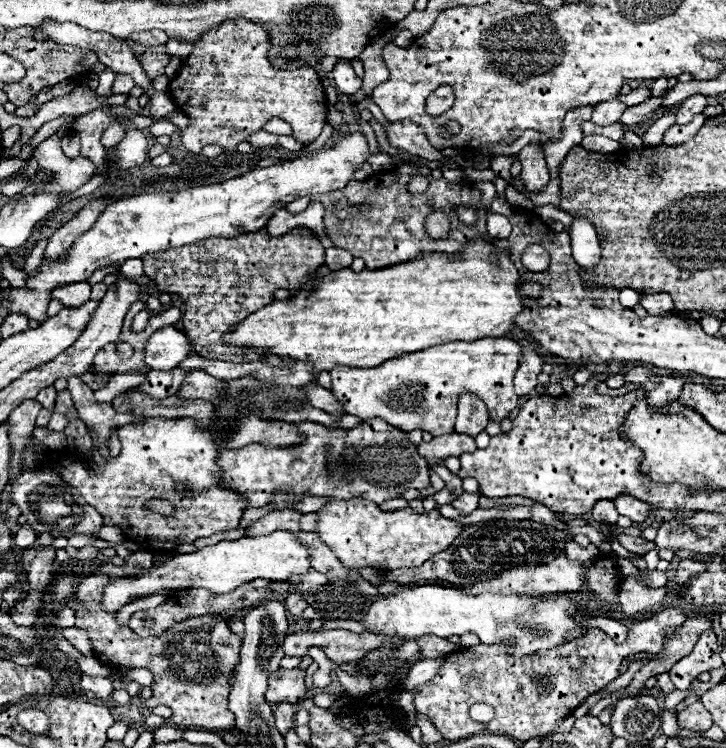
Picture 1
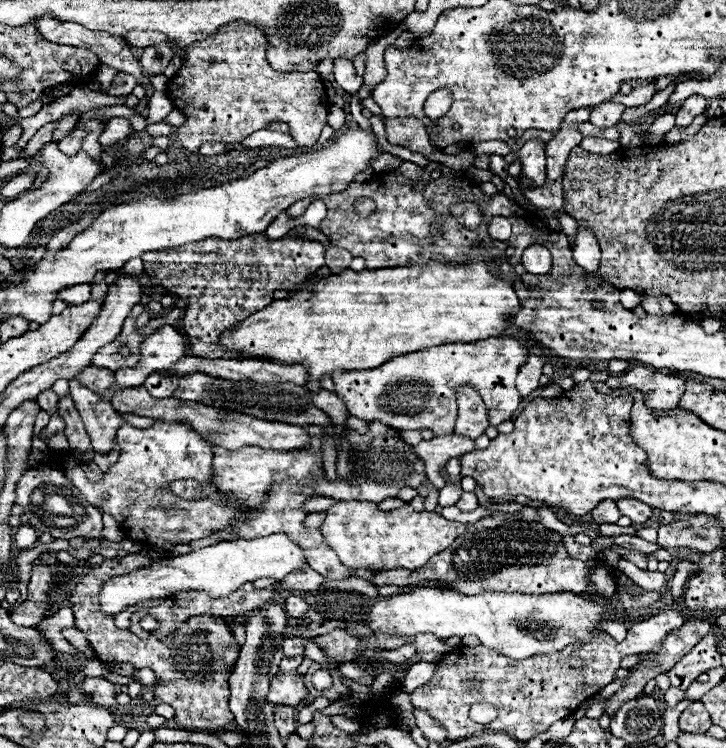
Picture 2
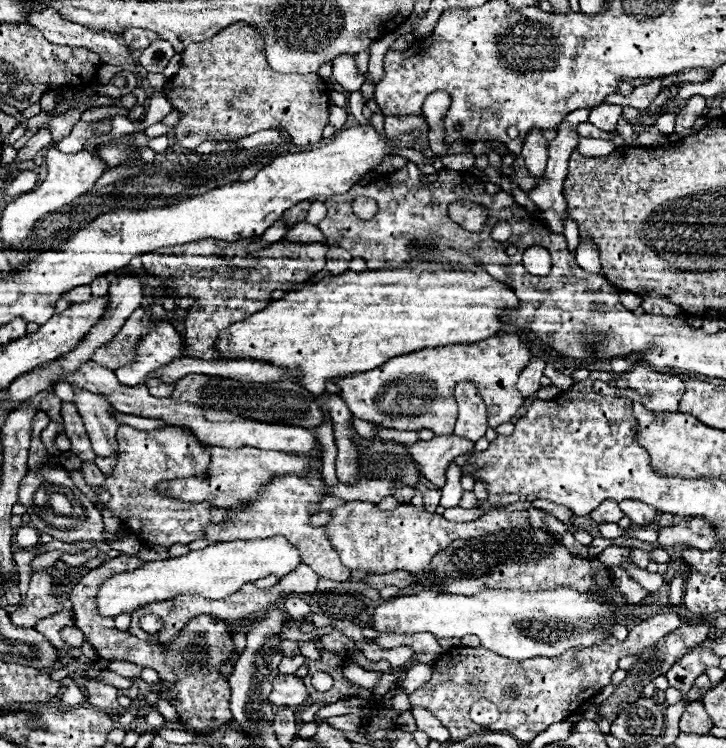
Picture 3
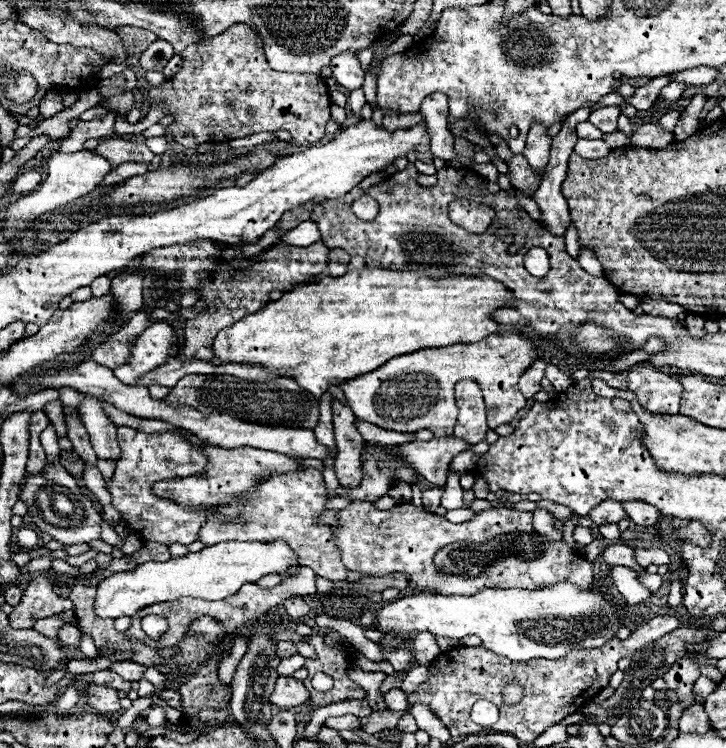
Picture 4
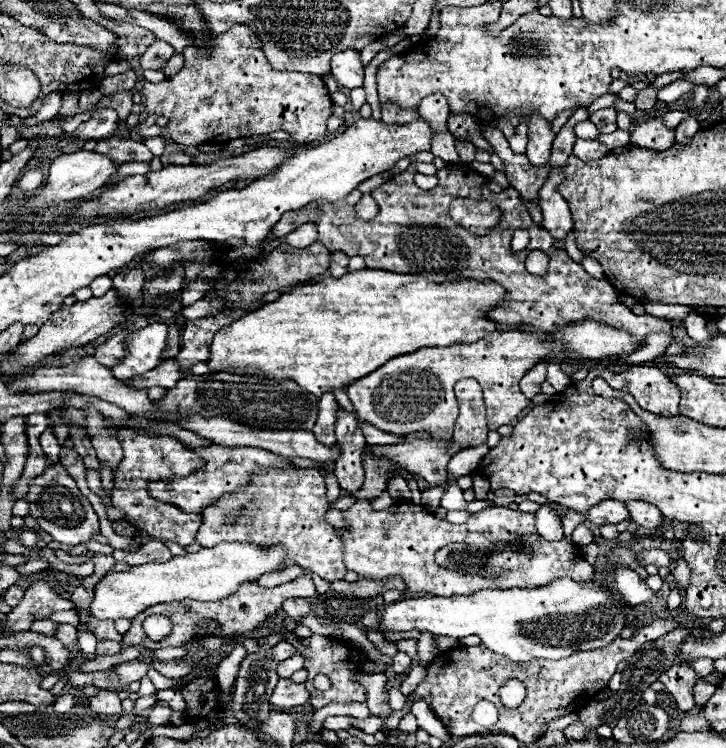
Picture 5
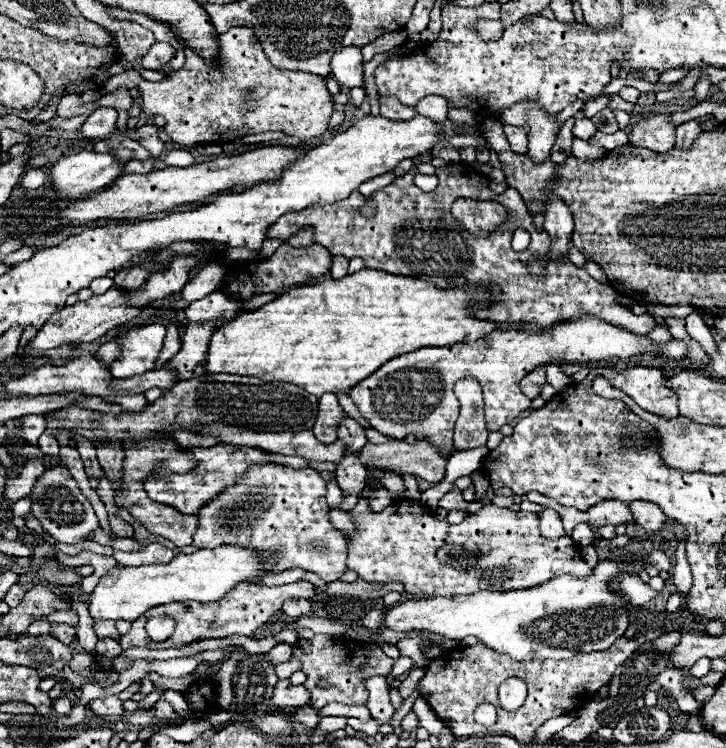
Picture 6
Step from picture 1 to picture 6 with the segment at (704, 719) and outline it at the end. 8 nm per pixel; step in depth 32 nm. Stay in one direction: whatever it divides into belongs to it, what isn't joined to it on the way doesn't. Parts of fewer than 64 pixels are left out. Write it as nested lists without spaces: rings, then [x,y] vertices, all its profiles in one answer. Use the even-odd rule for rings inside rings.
[[[694,712],[694,714],[688,716],[688,720],[684,724],[684,730],[688,730],[688,732],[702,732],[702,730],[706,730],[704,722],[700,718],[700,712]]]

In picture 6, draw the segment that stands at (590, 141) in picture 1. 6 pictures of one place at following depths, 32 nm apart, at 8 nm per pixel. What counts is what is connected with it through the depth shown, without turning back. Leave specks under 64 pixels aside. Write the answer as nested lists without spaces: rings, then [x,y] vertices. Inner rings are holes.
[[[574,138],[572,140],[572,156],[578,158],[578,160],[596,160],[600,156],[604,156],[604,148],[598,148],[598,146],[592,146],[588,144],[586,140],[580,140],[580,138]]]

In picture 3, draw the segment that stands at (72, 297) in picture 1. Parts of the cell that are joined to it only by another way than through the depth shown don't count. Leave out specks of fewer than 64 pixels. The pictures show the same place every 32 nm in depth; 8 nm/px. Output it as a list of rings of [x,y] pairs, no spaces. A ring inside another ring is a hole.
[[[80,286],[80,288],[74,288],[72,292],[64,294],[62,298],[68,298],[72,304],[74,302],[88,302],[92,296],[90,296],[90,286]]]

